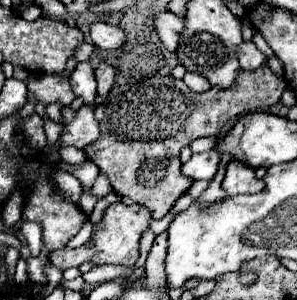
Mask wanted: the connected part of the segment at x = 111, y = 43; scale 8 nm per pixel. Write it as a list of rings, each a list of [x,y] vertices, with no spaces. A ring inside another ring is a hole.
[[[95,22],[91,24],[91,40],[97,48],[105,50],[117,50],[123,46],[127,34],[121,26],[113,26],[107,22]]]

